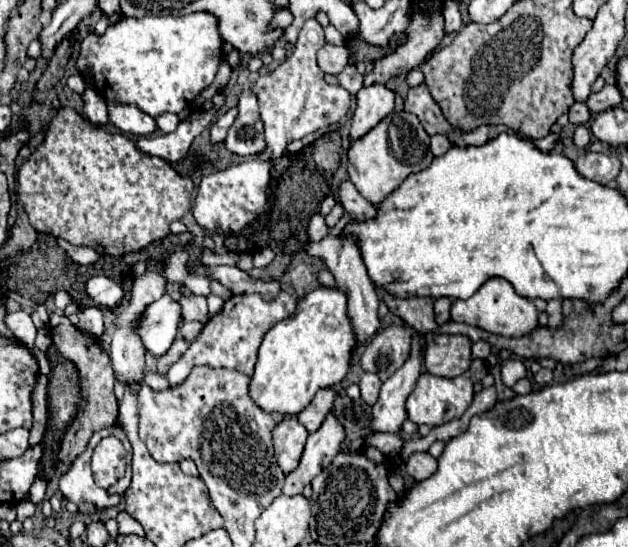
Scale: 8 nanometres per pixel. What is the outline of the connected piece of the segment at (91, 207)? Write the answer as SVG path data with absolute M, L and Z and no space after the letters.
M62 106L62 108L56 110L54 118L50 120L50 124L46 128L44 142L18 168L18 200L22 202L22 208L28 214L30 226L36 232L44 232L44 234L50 234L50 236L56 236L56 238L64 238L64 240L68 240L74 246L90 246L98 254L104 254L104 256L122 256L122 254L128 254L128 252L136 252L136 250L146 248L150 242L162 240L164 236L168 236L170 234L170 224L174 220L180 220L190 210L190 204L192 204L194 199L194 191L195 188L192 180L180 176L168 162L164 162L160 158L154 158L154 156L148 156L148 154L142 154L136 148L136 142L132 138L128 138L124 134L110 134L104 128L98 128L98 126L90 124L84 116L80 116L76 110L72 110L68 106Z

